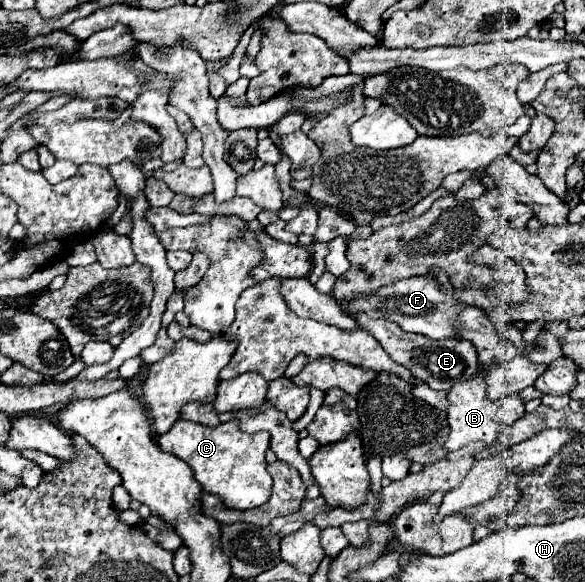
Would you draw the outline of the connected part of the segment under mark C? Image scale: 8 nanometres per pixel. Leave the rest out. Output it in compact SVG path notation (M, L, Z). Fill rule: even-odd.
M177 420L177 424L173 424L173 428L159 438L159 448L185 460L203 490L221 496L229 508L251 510L271 498L273 480L265 462L265 450L269 448L267 432L245 434L239 430L237 420L219 424L215 428Z

